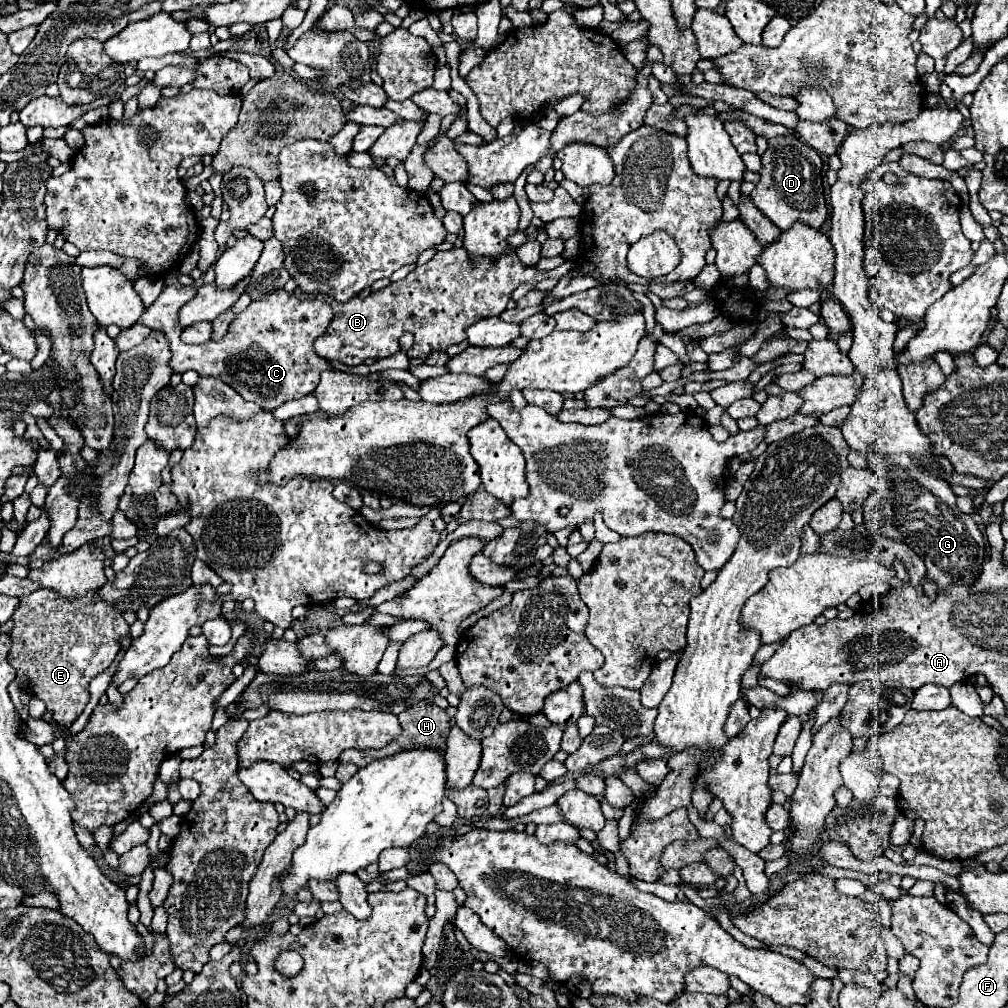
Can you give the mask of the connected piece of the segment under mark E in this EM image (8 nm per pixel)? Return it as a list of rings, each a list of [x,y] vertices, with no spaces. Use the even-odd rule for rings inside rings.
[[[39,589],[31,595],[21,597],[21,605],[13,615],[15,627],[11,629],[13,647],[9,653],[9,663],[17,671],[15,683],[23,691],[39,697],[47,705],[53,723],[61,731],[71,727],[71,723],[83,713],[85,705],[89,703],[89,691],[87,691],[89,681],[111,665],[111,661],[119,651],[117,639],[130,636],[130,626],[127,625],[123,615],[114,605],[95,601],[94,594],[95,591],[90,591],[80,599],[67,601],[65,597],[57,597],[57,593],[53,593],[51,589]]]

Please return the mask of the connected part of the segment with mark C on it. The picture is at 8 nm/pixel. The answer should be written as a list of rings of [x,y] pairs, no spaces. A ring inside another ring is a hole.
[[[167,285],[161,291],[161,295],[157,297],[157,301],[151,307],[147,307],[145,313],[141,315],[143,325],[147,325],[151,329],[159,329],[167,335],[167,339],[171,343],[171,351],[173,351],[171,367],[175,373],[185,373],[187,369],[193,369],[201,377],[217,377],[217,379],[225,381],[227,385],[231,385],[237,393],[241,393],[241,397],[245,401],[253,401],[253,403],[261,405],[261,409],[273,411],[279,405],[283,405],[285,401],[299,399],[299,397],[313,393],[315,387],[319,385],[321,371],[331,369],[331,365],[323,357],[319,357],[313,349],[315,339],[319,335],[323,335],[327,331],[329,323],[333,321],[333,309],[327,301],[323,301],[323,299],[301,301],[295,297],[295,293],[287,293],[285,289],[275,289],[263,299],[253,299],[251,305],[235,317],[235,321],[229,325],[227,335],[221,337],[219,341],[207,341],[205,345],[185,345],[179,339],[177,313],[181,311],[181,305],[185,305],[185,301],[193,299],[193,293],[197,293],[197,289],[193,285],[185,285],[185,287]]]

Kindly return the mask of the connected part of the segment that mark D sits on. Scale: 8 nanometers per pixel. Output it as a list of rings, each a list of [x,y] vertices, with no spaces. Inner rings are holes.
[[[797,135],[771,137],[767,151],[761,157],[761,179],[751,193],[751,201],[761,209],[779,229],[789,229],[795,221],[803,221],[811,227],[823,227],[827,219],[827,207],[821,185],[821,157],[815,149],[805,145]]]

